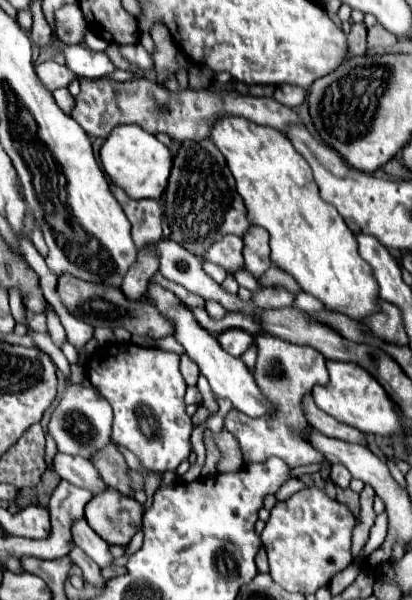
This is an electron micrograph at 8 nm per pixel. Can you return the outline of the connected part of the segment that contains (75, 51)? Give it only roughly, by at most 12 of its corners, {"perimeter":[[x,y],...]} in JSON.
{"perimeter":[[56,36],[52,44],[66,56],[76,76],[106,78],[116,66],[106,52],[66,46]]}

